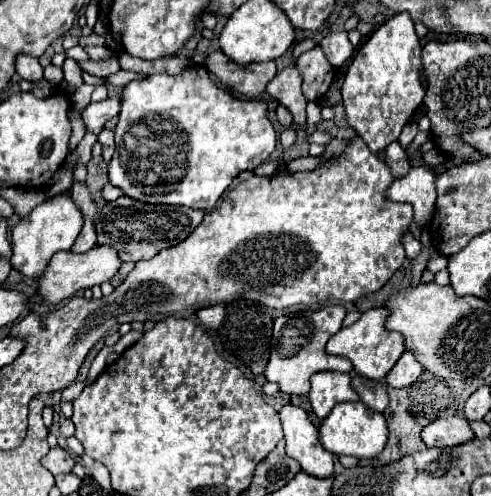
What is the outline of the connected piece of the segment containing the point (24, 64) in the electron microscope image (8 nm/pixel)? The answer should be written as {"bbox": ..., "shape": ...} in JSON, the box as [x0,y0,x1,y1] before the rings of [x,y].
{"bbox":[16,54,44,82],"shape":[[[20,54],[16,58],[16,72],[24,78],[24,80],[30,80],[30,82],[36,82],[42,78],[44,74],[44,68],[40,66],[38,58],[30,56],[30,54]]]}

